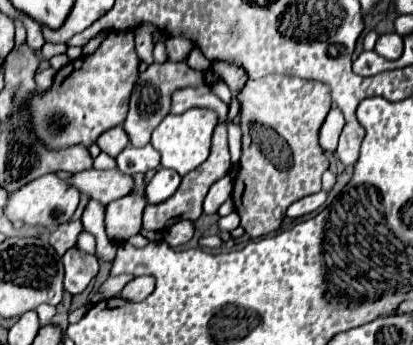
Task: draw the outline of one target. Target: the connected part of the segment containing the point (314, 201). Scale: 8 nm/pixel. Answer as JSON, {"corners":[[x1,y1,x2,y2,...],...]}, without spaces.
{"corners":[[318,192,318,194,310,194,306,198,300,198,298,202,294,202,292,206,288,206,288,212,286,216,290,218,298,218,298,216,304,216,304,214,310,214,314,212,318,206,322,206,322,202,326,200,326,192]]}

